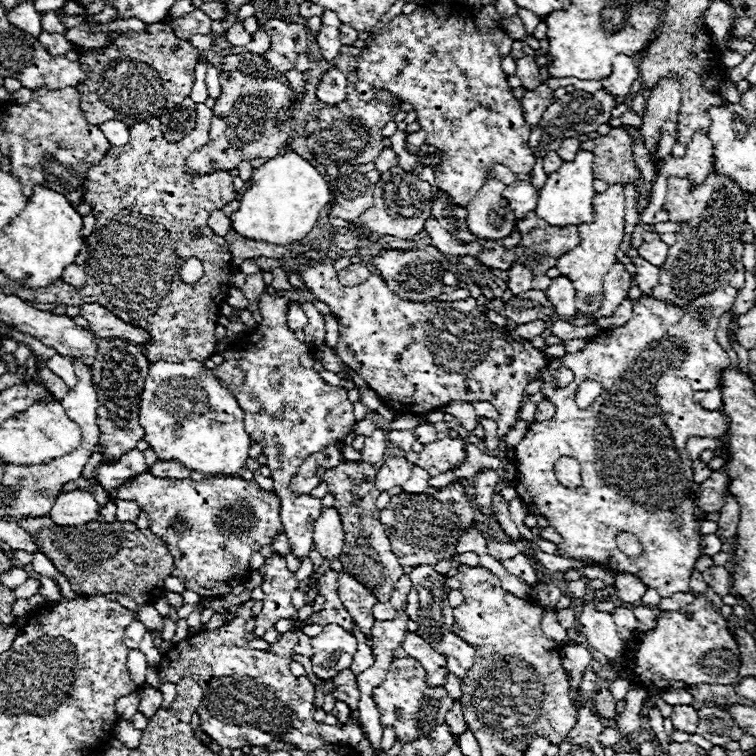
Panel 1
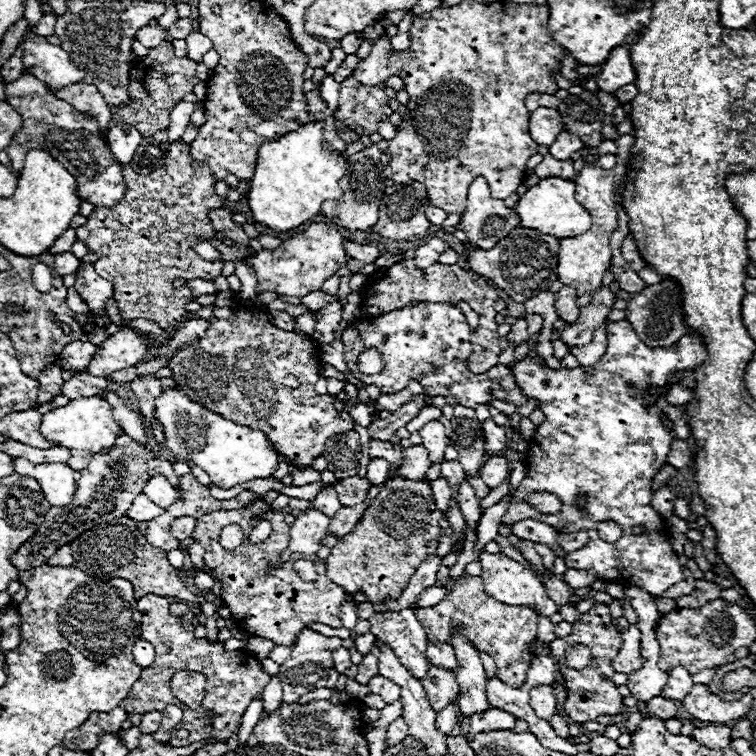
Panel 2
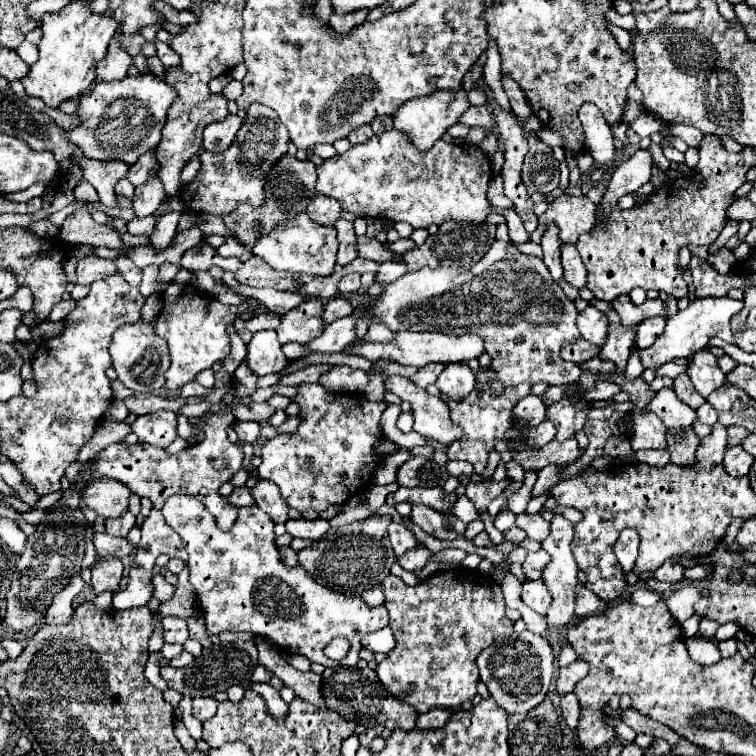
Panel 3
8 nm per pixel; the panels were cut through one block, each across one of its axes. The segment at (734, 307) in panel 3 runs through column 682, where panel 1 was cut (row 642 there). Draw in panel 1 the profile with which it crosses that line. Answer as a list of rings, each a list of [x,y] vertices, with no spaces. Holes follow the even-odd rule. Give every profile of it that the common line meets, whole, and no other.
[[[328,624],[324,630],[310,638],[312,644],[312,672],[316,678],[330,680],[338,672],[346,670],[356,654],[356,638],[338,624]]]

